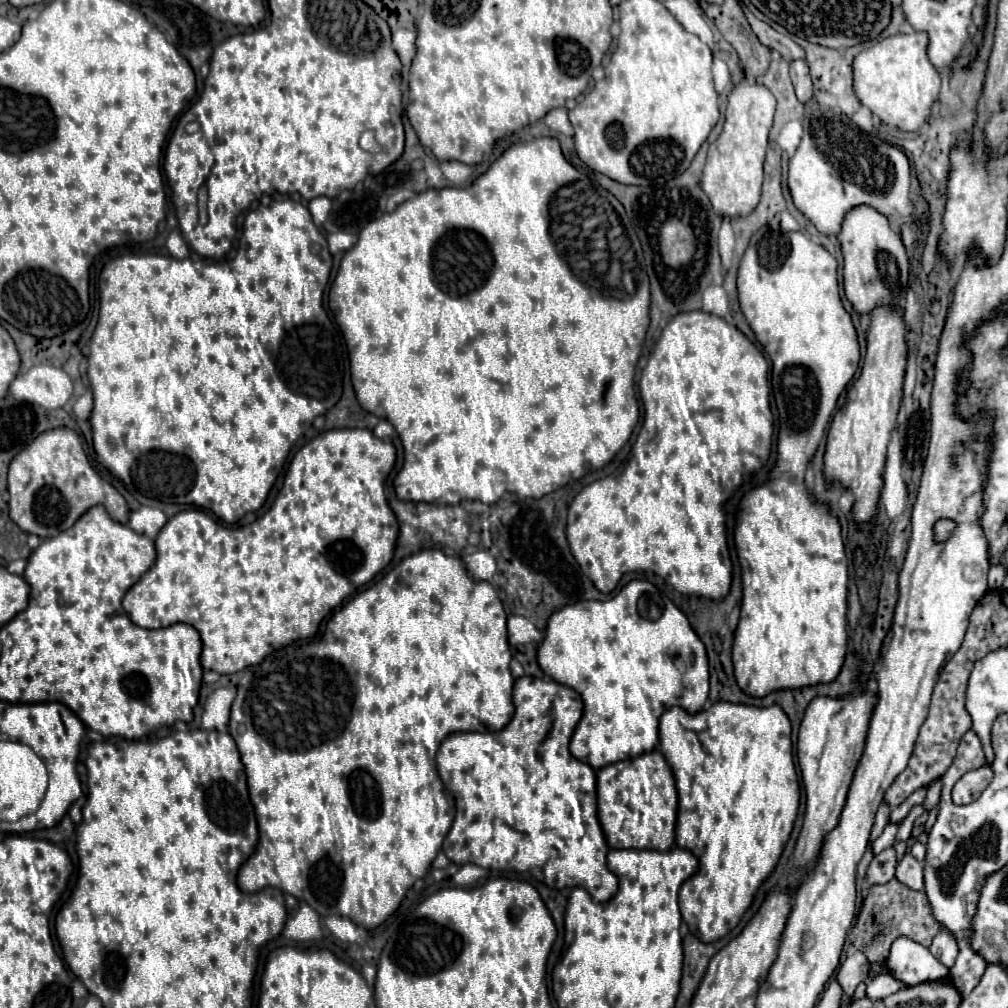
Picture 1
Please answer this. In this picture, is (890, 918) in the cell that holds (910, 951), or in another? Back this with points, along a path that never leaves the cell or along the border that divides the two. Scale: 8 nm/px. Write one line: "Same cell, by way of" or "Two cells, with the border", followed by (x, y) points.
Two cells, with the border (882, 962), (889, 957), (893, 942), (901, 936), (906, 936), (909, 940), (913, 940), (913, 942), (929, 947)

